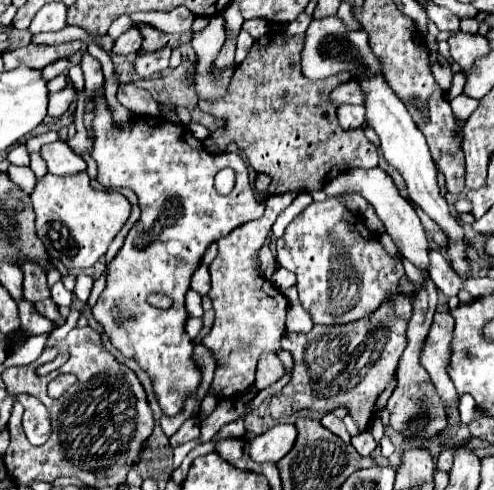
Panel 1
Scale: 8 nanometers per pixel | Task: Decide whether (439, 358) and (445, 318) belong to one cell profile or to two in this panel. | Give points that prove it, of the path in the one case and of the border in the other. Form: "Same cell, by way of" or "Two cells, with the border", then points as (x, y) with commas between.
Same cell, by way of (446, 338)

